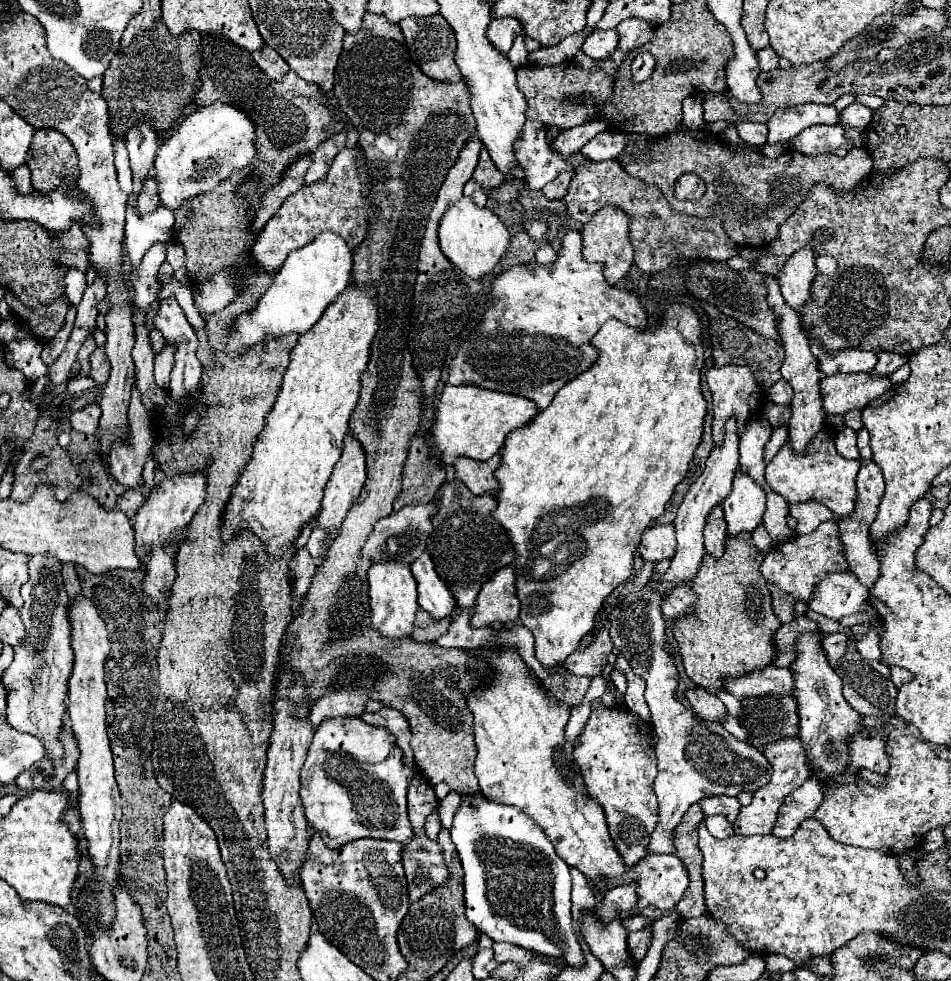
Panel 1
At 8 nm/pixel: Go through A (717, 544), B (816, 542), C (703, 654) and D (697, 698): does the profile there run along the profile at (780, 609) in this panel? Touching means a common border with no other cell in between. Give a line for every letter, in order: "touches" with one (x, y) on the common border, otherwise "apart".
A: apart
B: touches (782, 590)
C: touches (771, 605)
D: apart

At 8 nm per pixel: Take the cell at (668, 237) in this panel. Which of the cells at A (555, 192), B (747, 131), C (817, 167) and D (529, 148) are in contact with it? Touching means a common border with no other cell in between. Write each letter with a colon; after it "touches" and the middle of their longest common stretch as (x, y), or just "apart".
A: touches (569, 185)
B: apart
C: touches (663, 195)
D: touches (582, 164)

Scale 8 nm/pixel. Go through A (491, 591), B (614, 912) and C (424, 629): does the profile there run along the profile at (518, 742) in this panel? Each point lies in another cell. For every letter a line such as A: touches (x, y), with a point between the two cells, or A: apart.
A: touches (476, 628)
B: touches (636, 891)
C: touches (447, 631)

